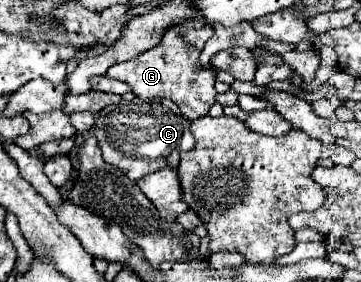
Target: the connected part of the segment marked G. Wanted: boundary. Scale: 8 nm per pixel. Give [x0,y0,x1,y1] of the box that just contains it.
[104,23,216,121]

